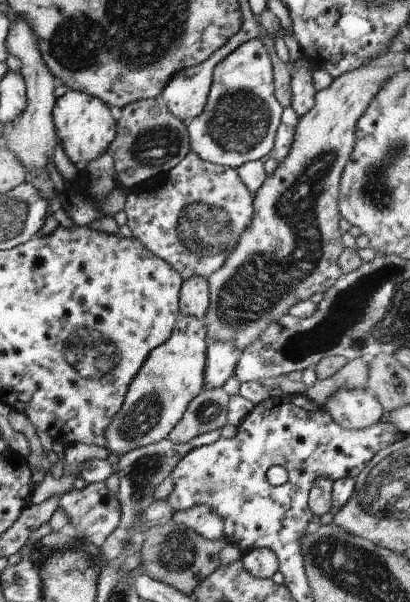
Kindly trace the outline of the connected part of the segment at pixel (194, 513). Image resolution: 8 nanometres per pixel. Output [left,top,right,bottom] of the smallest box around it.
[171,505,224,540]

